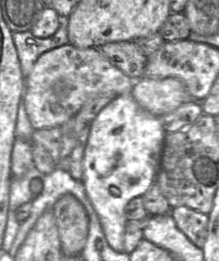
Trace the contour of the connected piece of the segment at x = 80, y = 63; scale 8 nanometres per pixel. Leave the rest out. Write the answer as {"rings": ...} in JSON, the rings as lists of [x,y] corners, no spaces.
{"rings":[[[65,44],[46,51],[37,58],[26,79],[24,104],[34,130],[61,127],[71,117],[75,116],[90,99],[107,92],[113,92],[116,96],[128,94],[131,93],[133,85],[134,80],[114,66],[99,48],[78,48],[71,44]]]}

